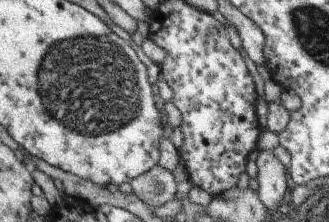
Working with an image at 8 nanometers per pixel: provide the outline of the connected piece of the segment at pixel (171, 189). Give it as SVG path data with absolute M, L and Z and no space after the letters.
M159 164L153 166L149 172L134 178L130 182L132 189L143 202L151 204L155 198L159 200L173 200L177 193L177 184L171 171Z

